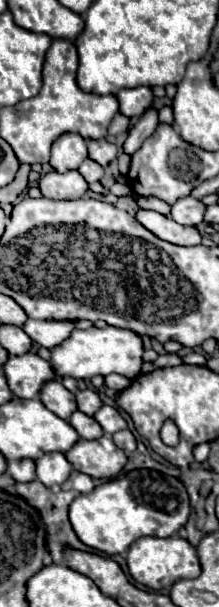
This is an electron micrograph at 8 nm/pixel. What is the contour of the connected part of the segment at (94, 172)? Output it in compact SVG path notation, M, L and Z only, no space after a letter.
M86 158L86 160L80 164L78 172L84 176L84 180L86 180L88 184L98 182L98 180L104 176L104 168L102 168L100 164L94 164L94 160L90 160L90 158Z

